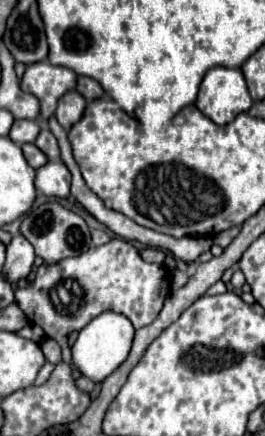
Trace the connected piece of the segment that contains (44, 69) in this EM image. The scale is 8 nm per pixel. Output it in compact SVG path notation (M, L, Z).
M38 61L26 67L20 87L24 93L32 93L40 101L42 119L48 119L58 105L58 99L76 89L78 75L72 69L50 65L48 61Z

